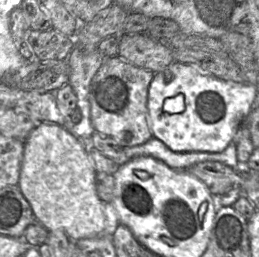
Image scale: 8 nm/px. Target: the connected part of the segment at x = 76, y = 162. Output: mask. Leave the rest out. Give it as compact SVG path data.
M41 122L29 133L24 142L18 187L29 202L35 219L48 231L62 230L72 241L78 241L107 233L103 202L96 191L96 173L81 139L76 138L63 126Z

